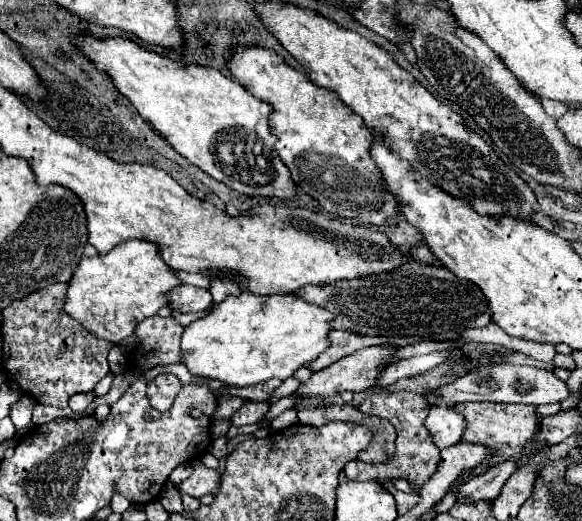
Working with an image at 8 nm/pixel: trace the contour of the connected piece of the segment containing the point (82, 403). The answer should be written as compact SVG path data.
M89 392L89 394L73 394L69 398L69 408L75 412L75 416L85 416L87 408L91 406L93 400L95 400L93 392Z

